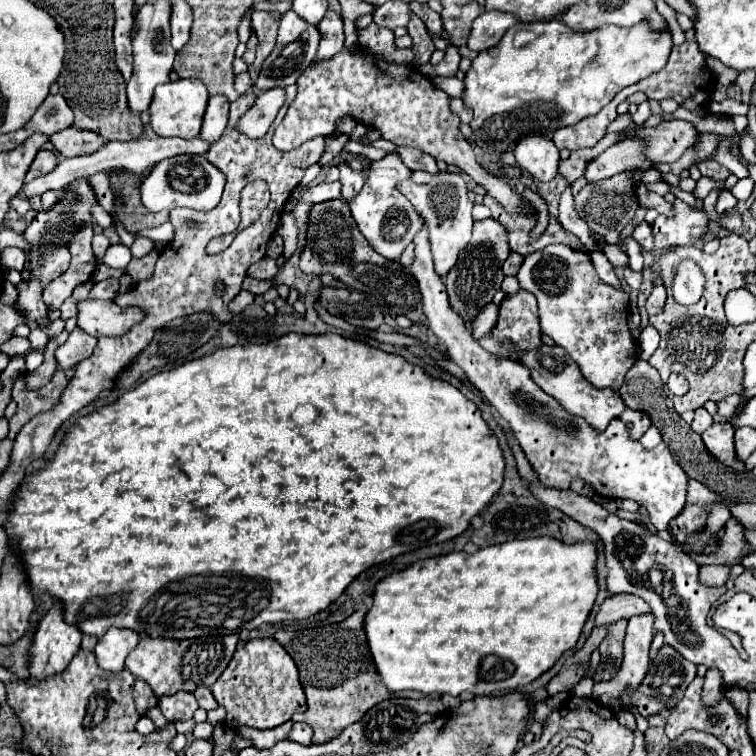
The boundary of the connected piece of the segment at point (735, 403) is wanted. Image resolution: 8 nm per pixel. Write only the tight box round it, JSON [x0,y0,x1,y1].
[717,394,745,418]

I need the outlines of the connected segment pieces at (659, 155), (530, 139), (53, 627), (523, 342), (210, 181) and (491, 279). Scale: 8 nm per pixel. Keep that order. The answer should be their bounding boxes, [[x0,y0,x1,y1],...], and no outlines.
[[635,121,697,163],[515,133,559,181],[31,601,81,679],[479,289,541,359],[141,155,225,211],[445,219,509,321]]

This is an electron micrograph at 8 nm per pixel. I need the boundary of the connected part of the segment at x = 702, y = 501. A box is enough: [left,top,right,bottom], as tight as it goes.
[669,479,719,543]

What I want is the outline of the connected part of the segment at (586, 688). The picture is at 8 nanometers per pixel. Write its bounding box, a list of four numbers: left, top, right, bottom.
[573,678,594,698]

